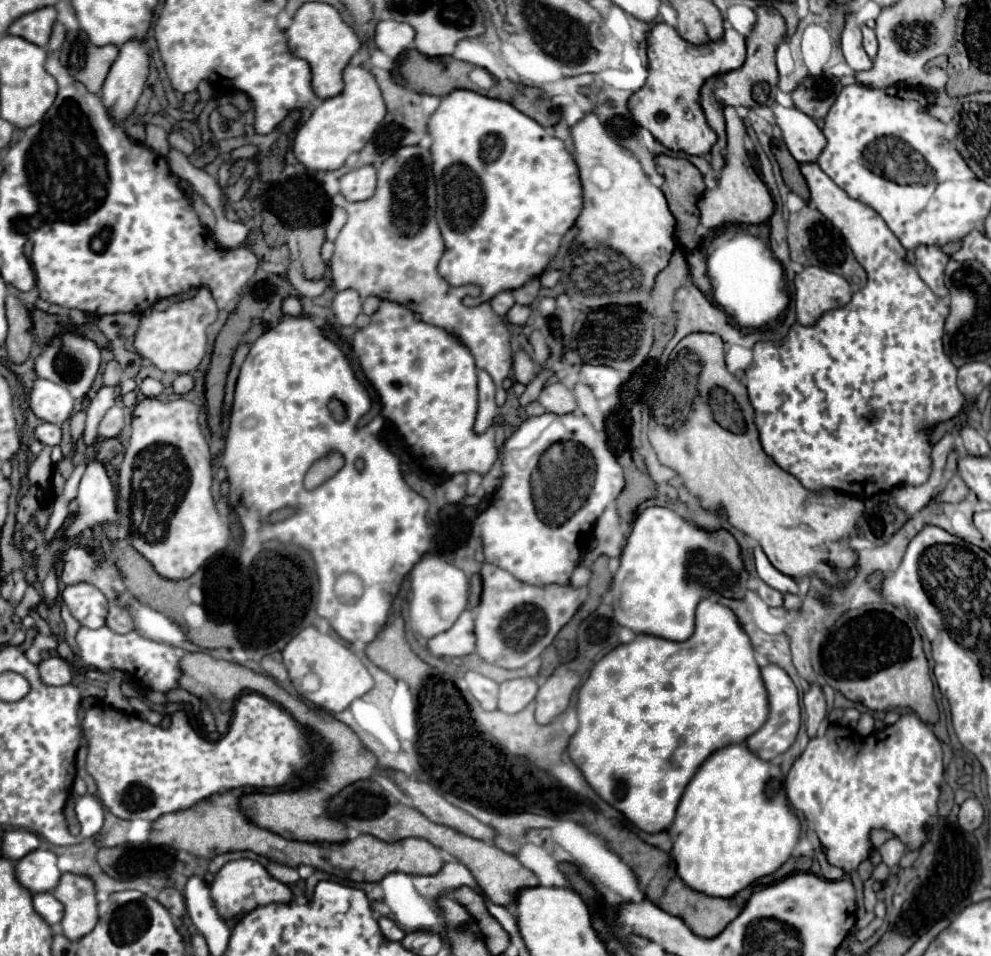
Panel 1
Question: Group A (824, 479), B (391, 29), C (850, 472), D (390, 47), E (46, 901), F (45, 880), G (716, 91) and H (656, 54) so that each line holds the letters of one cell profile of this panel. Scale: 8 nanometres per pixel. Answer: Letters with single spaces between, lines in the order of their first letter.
A C
B D
E
F
G
H

